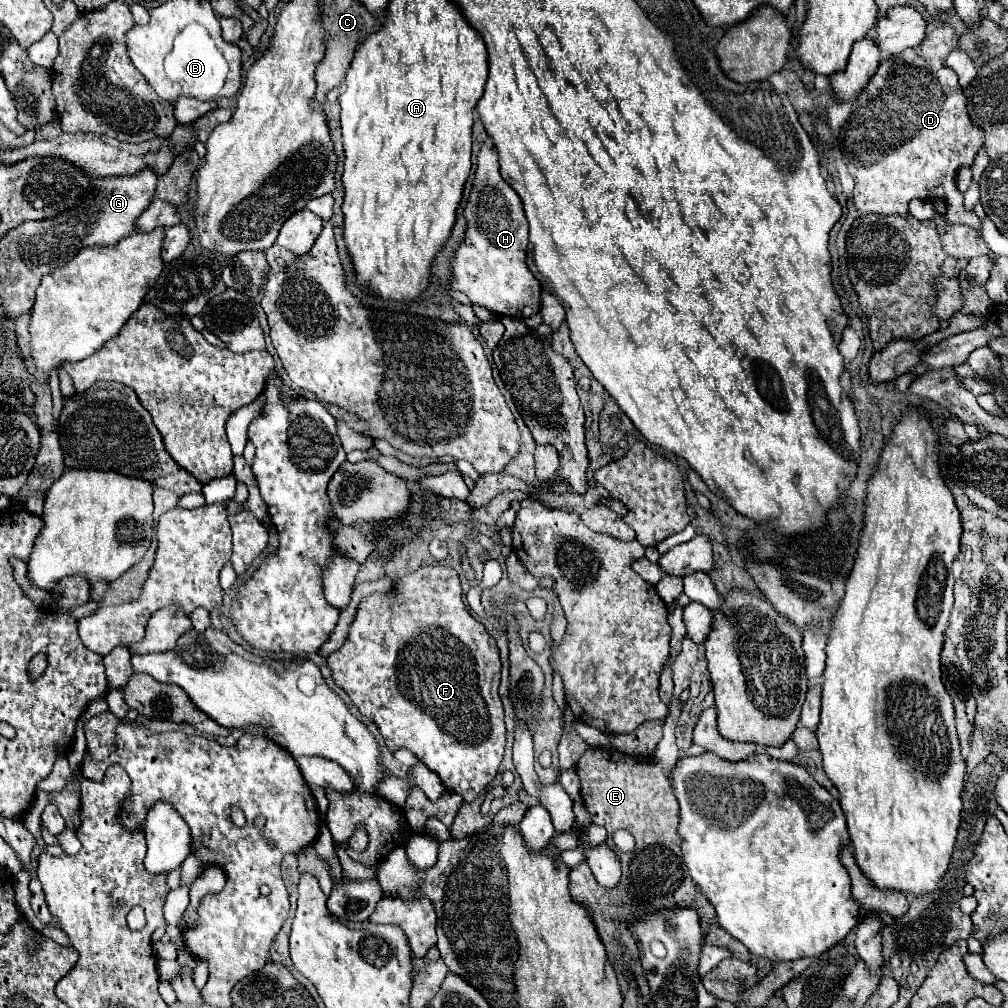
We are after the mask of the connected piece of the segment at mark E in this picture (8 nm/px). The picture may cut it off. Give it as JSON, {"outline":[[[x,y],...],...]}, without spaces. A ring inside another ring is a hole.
{"outline":[[[587,748],[585,754],[581,756],[581,760],[577,762],[577,774],[581,778],[581,796],[583,802],[587,806],[587,810],[593,814],[593,822],[601,824],[607,828],[607,842],[613,842],[613,832],[619,828],[627,828],[633,836],[635,836],[635,848],[627,854],[619,854],[621,858],[621,866],[623,866],[623,876],[617,888],[613,890],[605,890],[599,888],[599,884],[595,882],[591,870],[587,868],[587,864],[579,864],[571,870],[571,896],[573,900],[585,904],[591,912],[593,912],[593,920],[597,926],[597,932],[607,948],[609,960],[615,968],[615,972],[619,976],[629,976],[633,974],[633,978],[637,980],[641,994],[647,1002],[651,1002],[649,998],[649,986],[647,986],[647,978],[645,972],[639,964],[639,950],[637,944],[631,936],[631,932],[627,930],[627,924],[647,912],[655,912],[655,910],[663,910],[663,908],[677,908],[677,906],[693,906],[699,912],[699,918],[703,920],[703,928],[707,932],[705,942],[707,944],[715,944],[715,946],[725,946],[727,950],[733,952],[735,958],[749,962],[751,954],[747,948],[743,948],[741,942],[737,942],[733,936],[729,936],[727,932],[723,932],[723,928],[719,926],[719,922],[715,920],[715,910],[711,906],[711,902],[703,896],[701,890],[697,890],[695,882],[691,880],[689,872],[685,870],[685,862],[683,862],[683,854],[681,854],[681,838],[677,832],[679,826],[679,804],[677,798],[671,790],[671,782],[669,778],[663,774],[663,770],[657,764],[651,764],[647,758],[643,756],[629,756],[629,754],[621,754],[617,750],[601,750],[601,748]]]}

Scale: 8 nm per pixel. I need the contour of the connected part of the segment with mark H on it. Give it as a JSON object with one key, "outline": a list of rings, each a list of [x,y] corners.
{"outline":[[[485,142],[477,156],[477,172],[471,186],[471,196],[465,204],[463,216],[467,222],[465,236],[461,244],[457,246],[453,258],[451,258],[451,288],[461,290],[473,304],[485,306],[489,312],[497,316],[509,316],[509,318],[529,318],[539,312],[541,308],[541,284],[539,280],[529,272],[525,264],[525,250],[527,250],[527,218],[523,212],[521,198],[517,192],[501,178],[499,174],[499,160],[497,150],[493,144]]]}

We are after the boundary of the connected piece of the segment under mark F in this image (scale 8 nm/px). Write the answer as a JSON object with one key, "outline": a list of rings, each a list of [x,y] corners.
{"outline":[[[423,566],[417,572],[395,580],[393,588],[387,594],[375,592],[375,594],[363,598],[361,604],[359,604],[357,616],[355,616],[355,620],[353,620],[353,624],[349,628],[347,642],[337,652],[333,652],[327,658],[327,666],[331,670],[331,676],[333,676],[335,684],[339,688],[343,688],[347,692],[347,696],[353,700],[353,704],[357,706],[357,710],[379,728],[379,732],[381,732],[389,752],[397,752],[399,748],[411,750],[429,770],[439,774],[439,778],[443,780],[443,784],[445,784],[445,788],[449,792],[461,794],[465,802],[473,802],[479,796],[479,792],[495,778],[495,774],[499,770],[499,764],[503,760],[503,750],[505,750],[503,704],[501,704],[501,698],[497,694],[497,688],[499,688],[499,670],[501,670],[499,648],[495,644],[495,638],[485,630],[485,626],[481,622],[477,622],[467,612],[467,606],[461,600],[459,576],[455,574],[453,568],[449,568],[449,566]]]}

